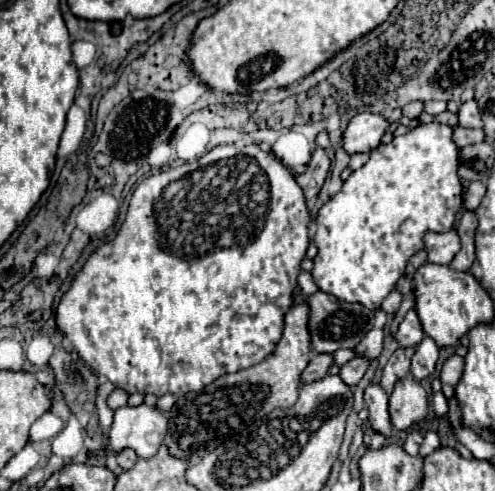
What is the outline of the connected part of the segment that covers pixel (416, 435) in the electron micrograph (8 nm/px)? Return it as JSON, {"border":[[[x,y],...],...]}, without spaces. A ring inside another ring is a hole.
{"border":[[[408,432],[408,438],[406,438],[406,444],[404,444],[404,450],[406,450],[410,456],[416,456],[420,444],[422,444],[422,434],[420,434],[420,432]]]}

